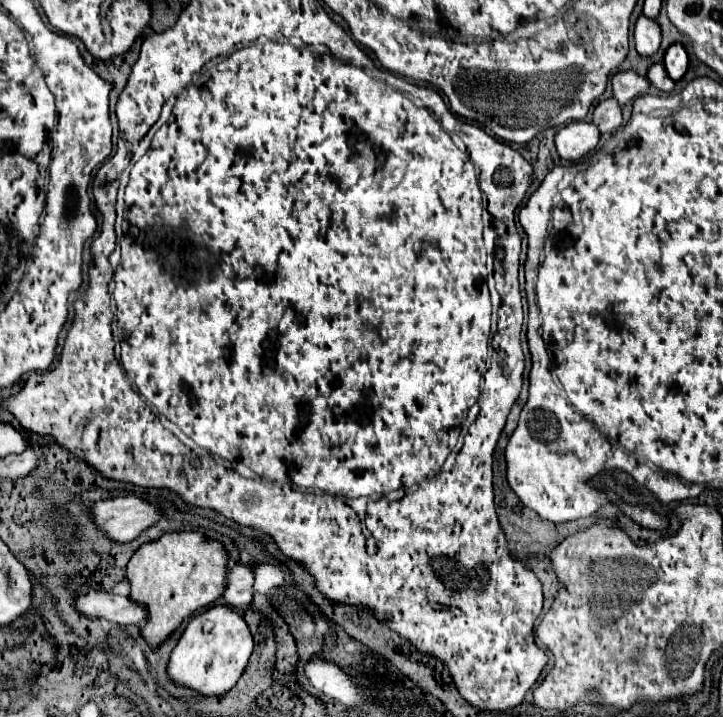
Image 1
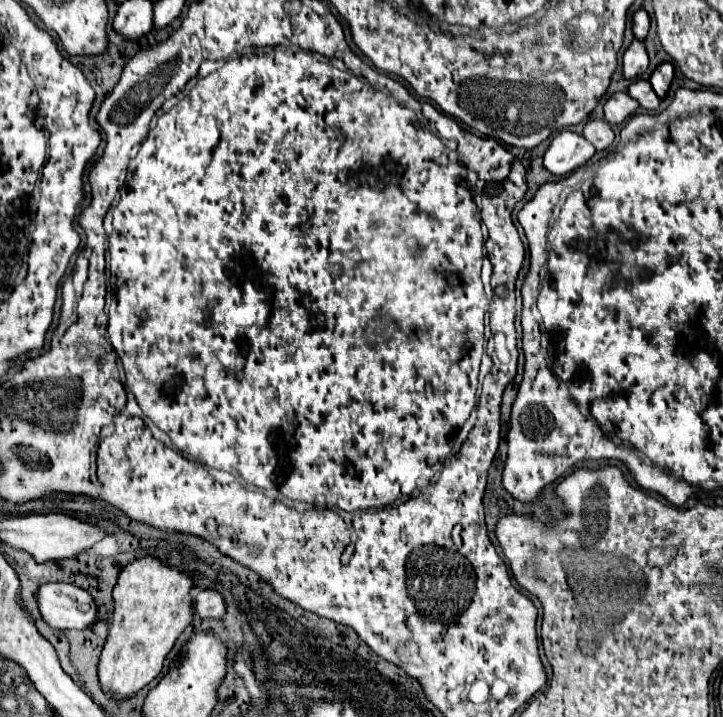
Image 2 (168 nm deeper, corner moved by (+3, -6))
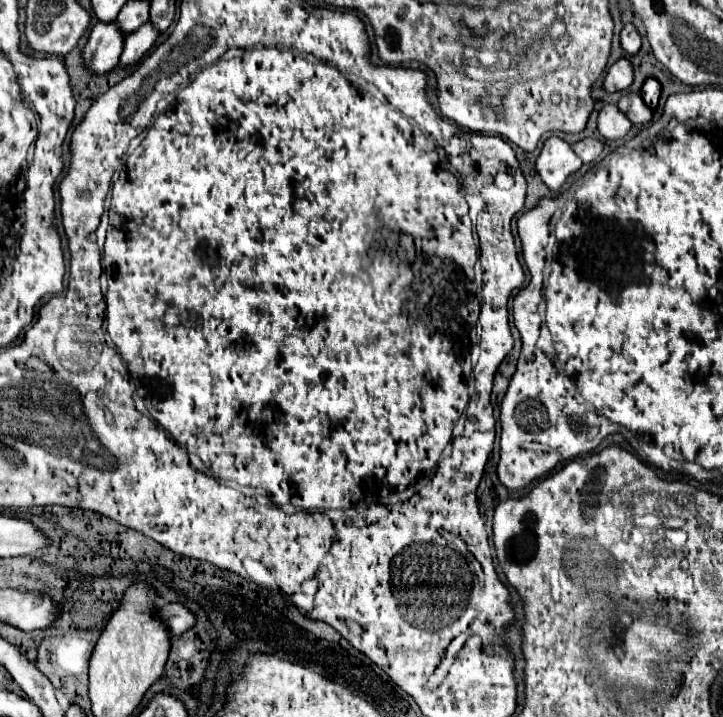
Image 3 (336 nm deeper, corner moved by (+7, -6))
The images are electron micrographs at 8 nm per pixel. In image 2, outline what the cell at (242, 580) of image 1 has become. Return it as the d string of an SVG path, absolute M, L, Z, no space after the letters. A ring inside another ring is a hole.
M204 589L194 597L194 609L196 609L198 617L220 619L226 613L226 601L218 591Z

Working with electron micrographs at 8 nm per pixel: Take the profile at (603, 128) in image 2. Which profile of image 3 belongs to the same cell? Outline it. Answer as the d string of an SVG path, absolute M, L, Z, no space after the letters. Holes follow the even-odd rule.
M582 139L574 143L572 149L582 159L582 163L594 163L602 153L602 141L600 139Z

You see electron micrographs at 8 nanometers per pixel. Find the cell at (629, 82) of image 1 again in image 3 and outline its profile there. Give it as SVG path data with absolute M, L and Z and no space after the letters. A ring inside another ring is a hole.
M604 105L598 115L598 131L604 139L618 141L630 133L632 125L624 113L618 111L616 105Z

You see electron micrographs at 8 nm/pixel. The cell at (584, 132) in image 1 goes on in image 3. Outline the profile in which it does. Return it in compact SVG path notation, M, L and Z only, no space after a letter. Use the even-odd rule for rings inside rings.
M550 137L536 159L536 171L550 191L558 191L580 167L580 157L560 137Z

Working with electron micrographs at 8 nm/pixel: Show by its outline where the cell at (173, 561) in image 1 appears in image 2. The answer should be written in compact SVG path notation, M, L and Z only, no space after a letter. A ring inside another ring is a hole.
M152 555L136 559L122 569L118 583L114 587L114 623L110 625L108 639L102 649L100 665L98 665L100 685L106 693L114 691L114 693L118 693L120 699L126 699L126 697L132 697L134 693L138 693L144 685L148 685L152 679L158 677L166 655L174 647L180 633L194 619L192 597L190 597L192 587L194 587L194 581L190 577L186 577L178 569L164 565L158 557L152 557Z

